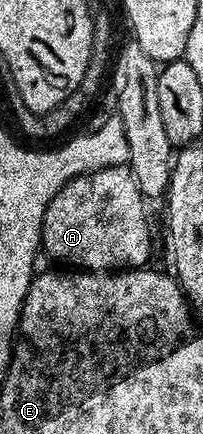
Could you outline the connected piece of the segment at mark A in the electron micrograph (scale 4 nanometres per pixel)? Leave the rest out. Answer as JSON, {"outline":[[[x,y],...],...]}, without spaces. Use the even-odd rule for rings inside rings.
{"outline":[[[122,166],[120,168],[100,168],[94,172],[88,172],[82,176],[76,176],[71,182],[64,184],[59,190],[59,194],[55,194],[55,198],[51,198],[51,202],[45,211],[45,217],[42,222],[41,245],[43,252],[50,256],[53,260],[58,260],[58,265],[71,265],[77,270],[132,270],[134,268],[143,268],[150,263],[149,255],[153,252],[153,232],[149,229],[149,216],[145,213],[147,207],[146,201],[141,195],[139,186],[135,182],[133,173],[129,171],[128,167]]]}

